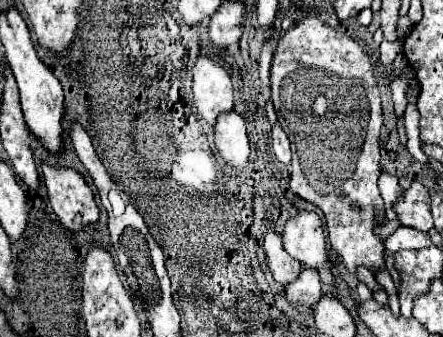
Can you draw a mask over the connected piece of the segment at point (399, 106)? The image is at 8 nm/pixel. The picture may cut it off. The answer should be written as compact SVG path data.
M406 66L400 72L398 78L391 82L390 90L392 99L394 102L394 109L397 118L403 117L405 108L407 106L407 100L405 98L405 91L411 80L411 68Z

